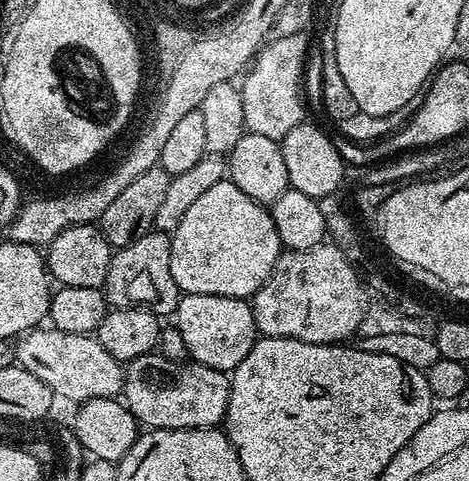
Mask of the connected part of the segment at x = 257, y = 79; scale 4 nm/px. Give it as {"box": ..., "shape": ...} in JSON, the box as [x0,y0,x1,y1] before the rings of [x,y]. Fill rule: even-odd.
{"box":[240,31,308,141],"shape":[[[299,31],[273,38],[247,68],[240,96],[244,125],[251,134],[279,141],[294,129],[294,125],[305,122],[304,95],[300,86],[304,83],[304,58],[308,55],[306,36],[304,31]]]}

